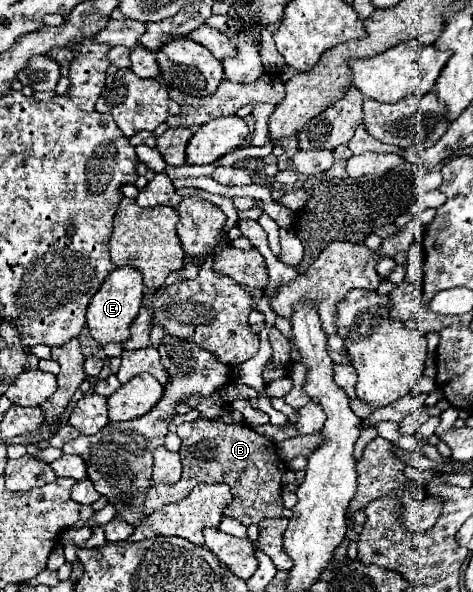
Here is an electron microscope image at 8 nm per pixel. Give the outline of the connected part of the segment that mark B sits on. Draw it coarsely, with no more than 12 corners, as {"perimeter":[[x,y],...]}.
{"perimeter":[[182,422],[182,478],[148,488],[144,516],[196,482],[232,490],[226,516],[280,518],[276,444],[244,424]]}

